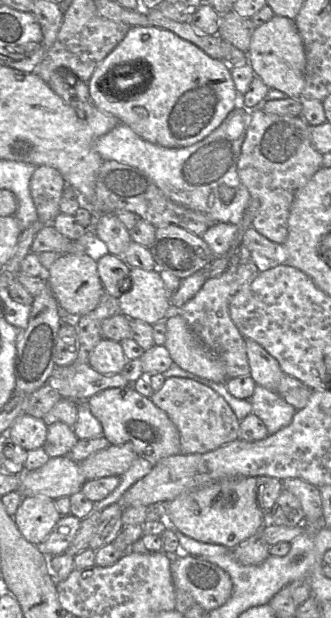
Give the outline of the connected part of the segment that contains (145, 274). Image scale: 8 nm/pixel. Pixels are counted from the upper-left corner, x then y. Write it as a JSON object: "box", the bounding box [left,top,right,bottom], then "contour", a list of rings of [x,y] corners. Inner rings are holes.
{"box":[118,267,173,325],"contour":[[[131,267],[128,276],[131,279],[130,291],[118,299],[120,314],[154,325],[173,312],[169,293],[159,271]]]}

